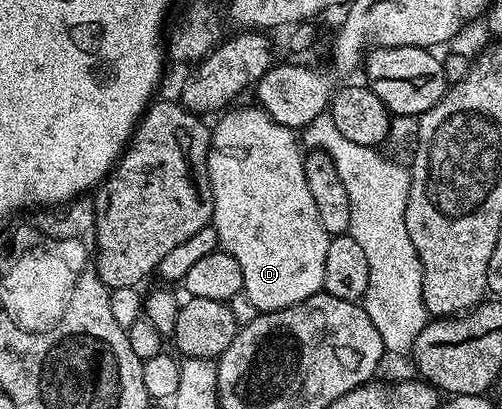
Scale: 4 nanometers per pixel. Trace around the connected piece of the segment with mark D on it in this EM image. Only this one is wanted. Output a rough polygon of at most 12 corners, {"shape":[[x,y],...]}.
{"shape":[[250,104],[216,119],[211,225],[254,311],[322,293],[330,234],[298,135]]}

